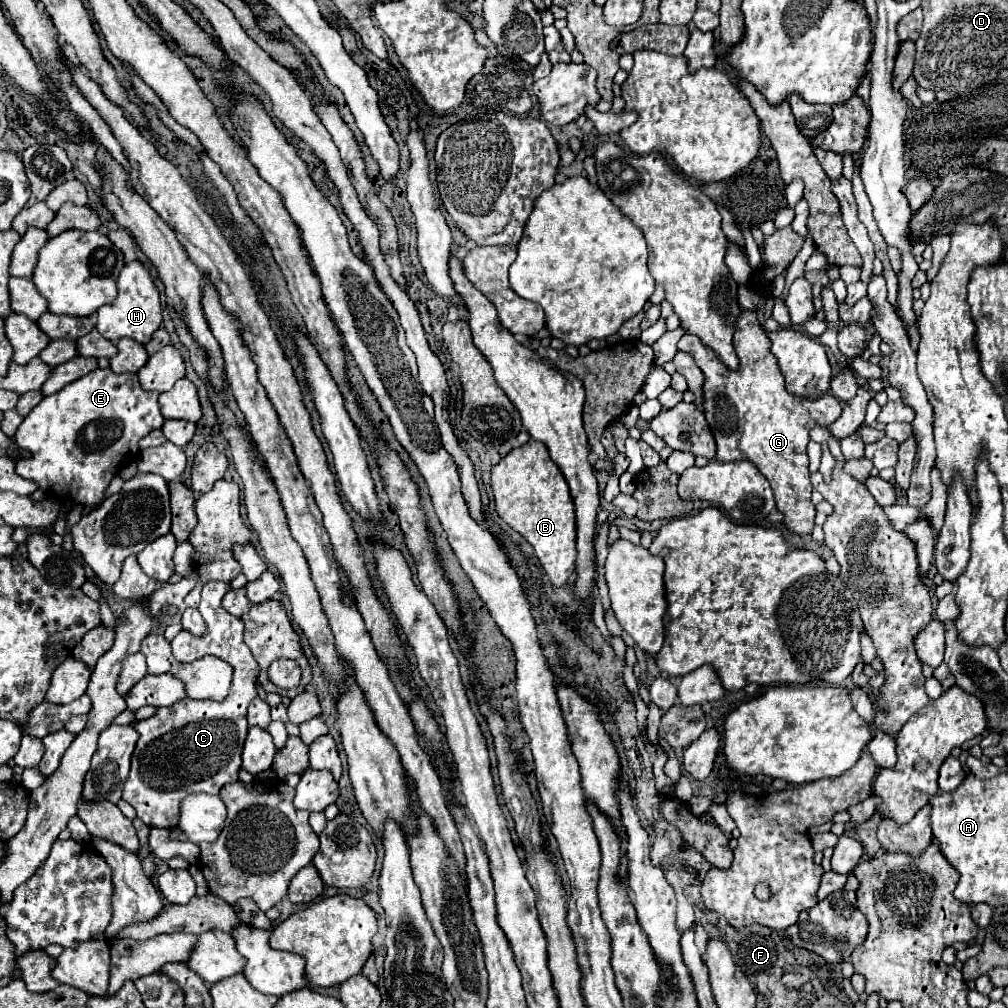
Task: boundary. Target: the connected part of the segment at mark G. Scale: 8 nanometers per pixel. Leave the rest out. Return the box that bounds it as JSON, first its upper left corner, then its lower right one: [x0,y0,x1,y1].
[678,311,842,533]

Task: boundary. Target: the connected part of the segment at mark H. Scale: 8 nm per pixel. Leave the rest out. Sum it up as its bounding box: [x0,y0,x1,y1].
[96,261,162,343]

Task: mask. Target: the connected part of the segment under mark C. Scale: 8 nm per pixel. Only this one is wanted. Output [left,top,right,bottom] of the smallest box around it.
[122,581,260,829]

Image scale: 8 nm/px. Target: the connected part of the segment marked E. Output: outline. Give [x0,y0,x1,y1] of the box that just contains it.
[14,369,164,509]

